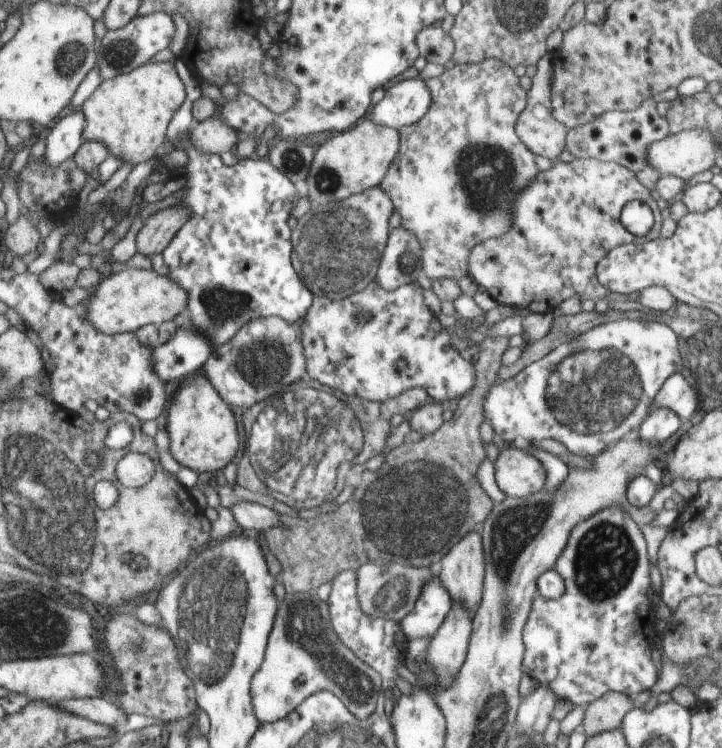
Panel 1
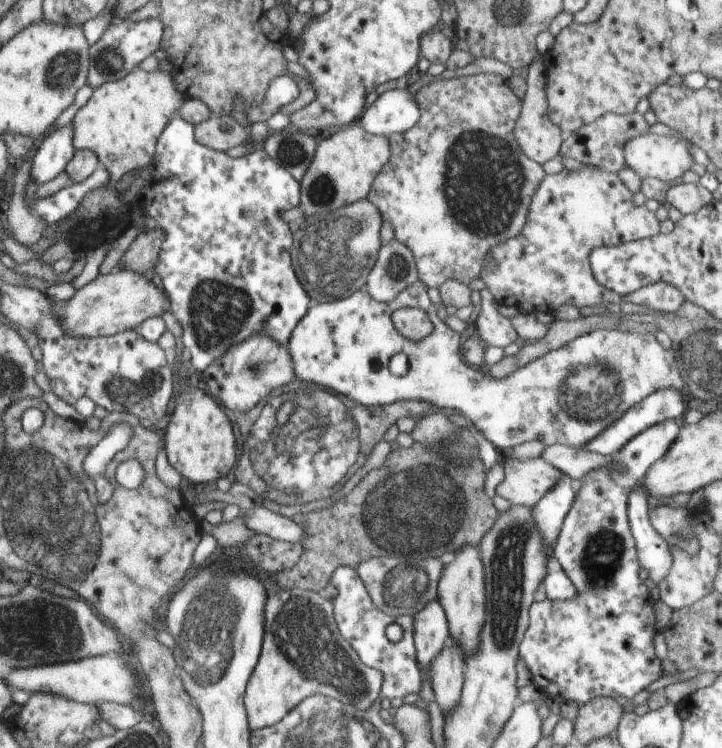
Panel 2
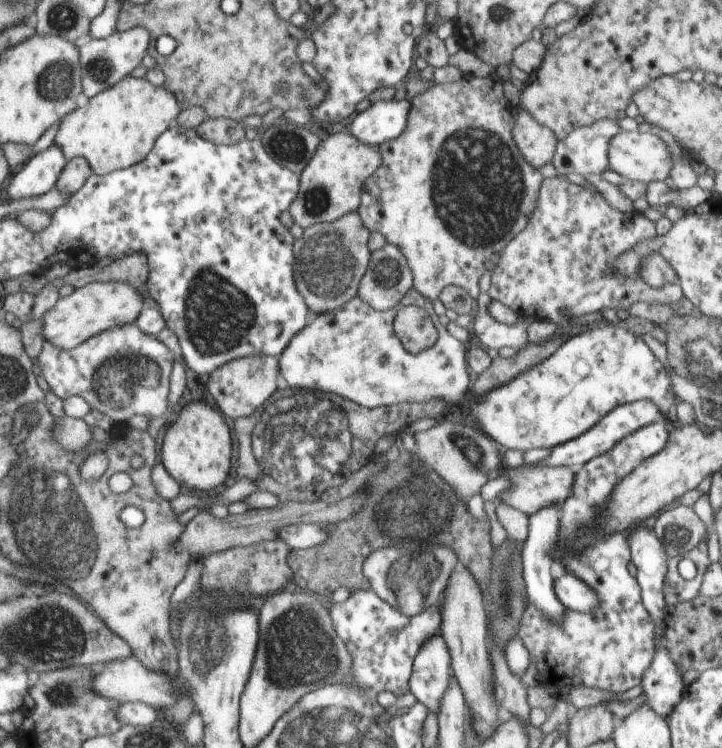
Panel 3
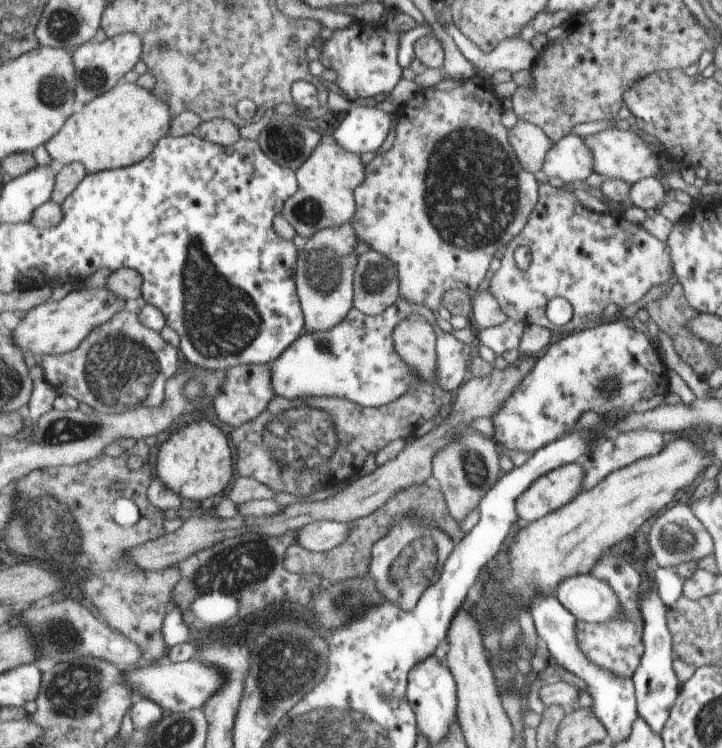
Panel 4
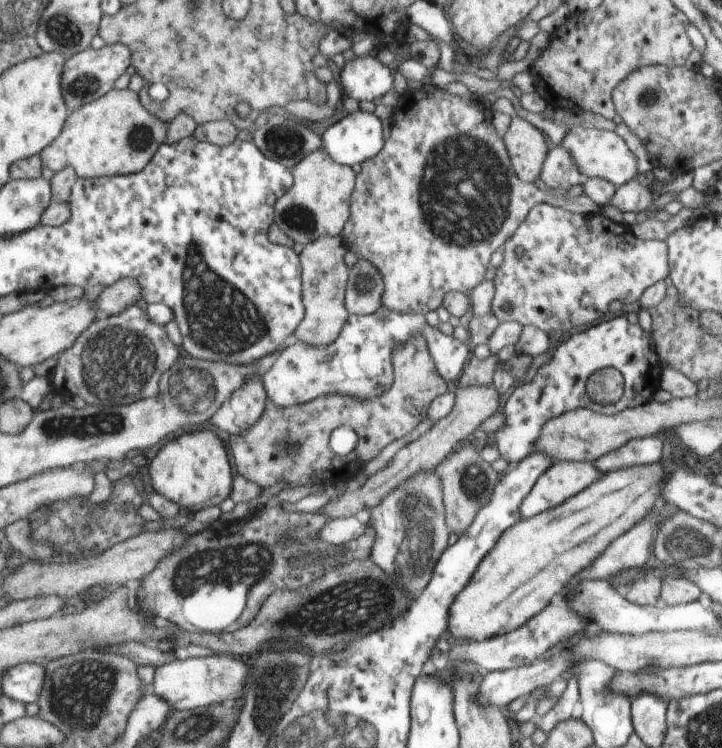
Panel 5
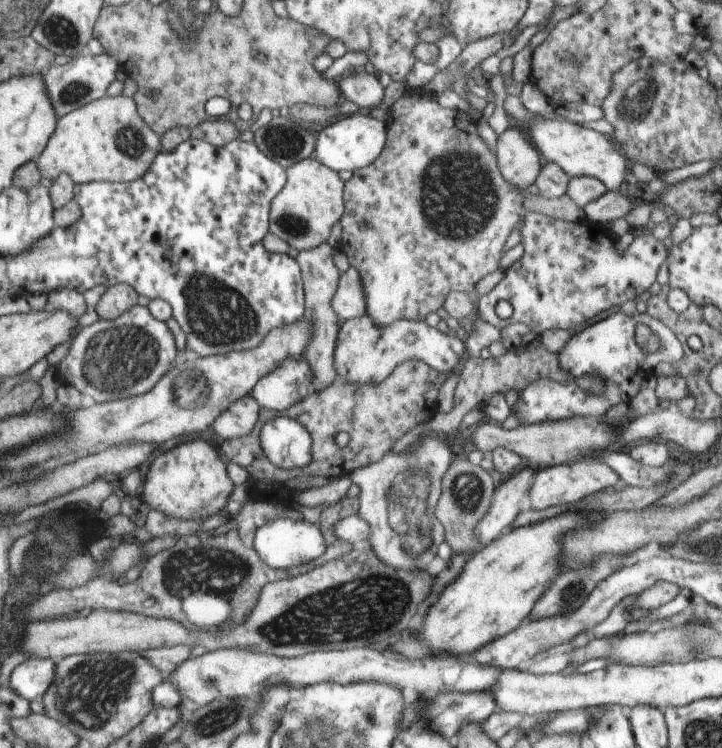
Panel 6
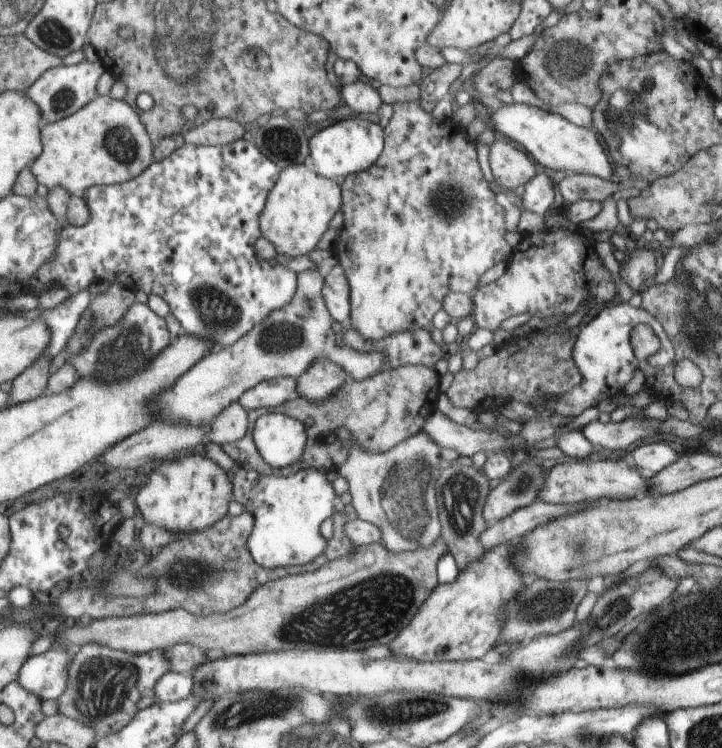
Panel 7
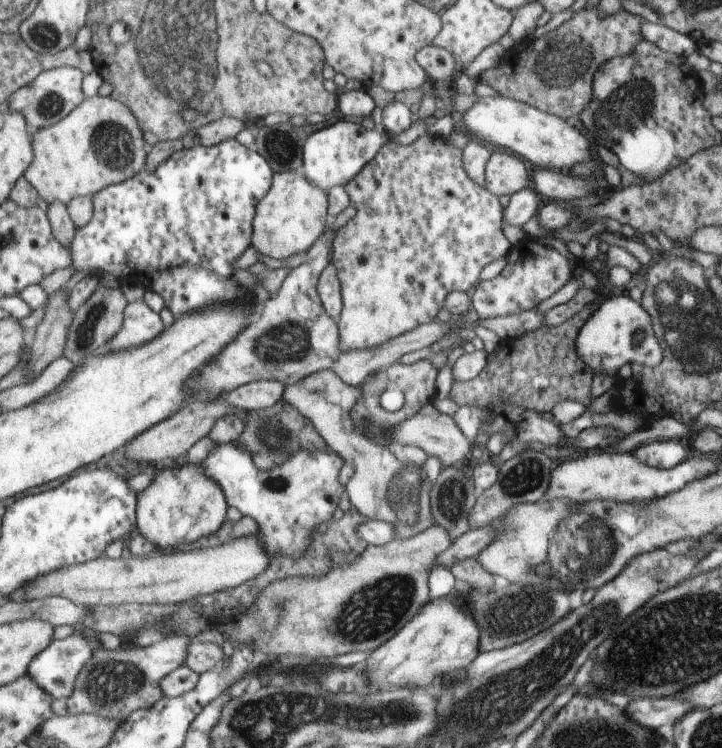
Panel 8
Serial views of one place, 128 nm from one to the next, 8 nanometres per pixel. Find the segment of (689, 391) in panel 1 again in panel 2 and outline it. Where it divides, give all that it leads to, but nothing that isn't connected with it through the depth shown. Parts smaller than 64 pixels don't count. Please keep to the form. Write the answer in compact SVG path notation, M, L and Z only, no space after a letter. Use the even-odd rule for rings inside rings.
M663 388L649 394L649 396L643 398L641 402L637 402L635 406L631 406L631 408L627 410L621 418L618 418L617 421L611 424L611 426L607 426L597 438L592 438L591 442L587 442L582 450L599 454L599 456L609 456L609 454L620 450L630 438L633 438L633 436L639 434L639 432L645 430L648 426L667 419L673 419L674 421L682 420L687 406L691 406L691 404L686 404L682 399L679 390L673 390L673 388Z

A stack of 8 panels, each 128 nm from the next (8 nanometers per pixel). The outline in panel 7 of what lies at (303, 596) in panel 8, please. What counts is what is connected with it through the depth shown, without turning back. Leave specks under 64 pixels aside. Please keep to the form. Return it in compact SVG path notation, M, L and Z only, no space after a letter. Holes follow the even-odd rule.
M441 539L427 547L413 551L392 553L381 543L357 546L351 554L331 560L327 565L311 573L302 573L265 582L257 586L249 598L237 606L227 608L219 614L205 608L195 614L185 609L174 609L163 613L144 613L108 617L93 620L89 626L79 622L68 622L63 634L55 634L55 642L77 654L88 643L98 643L129 653L147 653L154 649L173 648L180 643L188 643L205 651L223 651L225 657L243 654L278 651L321 651L323 649L344 649L363 652L376 645L392 642L418 613L422 603L439 586L436 580L436 563L448 553Z

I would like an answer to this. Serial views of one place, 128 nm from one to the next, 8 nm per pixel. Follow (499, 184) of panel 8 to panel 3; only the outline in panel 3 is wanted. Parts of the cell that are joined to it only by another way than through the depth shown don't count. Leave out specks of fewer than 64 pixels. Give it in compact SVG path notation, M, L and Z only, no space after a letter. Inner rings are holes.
M519 110L516 117L518 120L514 126L514 142L531 166L541 168L553 157L556 134L525 110Z

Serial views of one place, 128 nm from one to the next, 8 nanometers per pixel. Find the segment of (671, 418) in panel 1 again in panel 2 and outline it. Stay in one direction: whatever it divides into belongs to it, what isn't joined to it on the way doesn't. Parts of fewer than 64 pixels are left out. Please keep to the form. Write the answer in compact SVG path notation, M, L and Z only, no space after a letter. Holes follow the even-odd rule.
M673 419L648 426L620 448L613 464L587 472L581 480L574 482L574 501L563 517L551 556L575 586L575 596L571 600L533 603L520 650L521 662L529 670L530 682L545 696L557 701L571 700L578 705L585 705L597 697L623 696L630 701L637 692L659 678L659 660L653 652L655 616L651 602L647 600L647 588L637 576L638 550L633 548L632 531L627 528L625 500L631 489L643 480L645 471L667 452L677 436ZM617 464L625 470L619 472Z

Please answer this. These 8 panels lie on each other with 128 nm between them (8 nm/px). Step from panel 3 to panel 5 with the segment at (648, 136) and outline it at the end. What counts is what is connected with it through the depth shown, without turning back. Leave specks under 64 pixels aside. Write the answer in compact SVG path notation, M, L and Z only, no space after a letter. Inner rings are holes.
M572 126L558 144L571 152L571 158L578 164L578 170L584 178L601 178L618 187L635 176L635 158L625 148L621 137L613 131Z

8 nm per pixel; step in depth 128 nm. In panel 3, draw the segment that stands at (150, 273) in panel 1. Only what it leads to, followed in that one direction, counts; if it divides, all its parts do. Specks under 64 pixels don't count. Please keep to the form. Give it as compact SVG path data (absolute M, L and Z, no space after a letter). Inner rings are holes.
M97 281L75 289L70 295L60 297L55 306L45 314L43 338L63 350L73 350L90 338L114 329L115 326L135 324L142 314L141 290L131 282Z

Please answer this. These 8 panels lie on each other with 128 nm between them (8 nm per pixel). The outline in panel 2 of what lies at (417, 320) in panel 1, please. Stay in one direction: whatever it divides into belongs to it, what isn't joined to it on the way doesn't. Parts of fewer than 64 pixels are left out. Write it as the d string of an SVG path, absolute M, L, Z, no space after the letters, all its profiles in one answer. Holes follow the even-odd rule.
M419 280L406 286L391 302L377 302L364 289L351 293L347 298L314 302L285 344L294 358L296 378L310 383L313 390L316 386L323 386L365 407L376 408L392 404L393 401L411 399L431 403L437 410L455 408L493 444L500 455L531 440L539 440L545 447L565 445L582 449L649 394L663 388L680 391L683 386L673 348L663 348L653 334L638 336L626 332L622 327L588 332L528 362L513 374L491 378L485 369L467 366L463 358L461 335L451 330L447 322L443 322L443 314L439 314L435 302L431 302L427 288ZM398 308L420 308L426 311L434 325L431 334L417 342L404 337L393 322L393 314Z

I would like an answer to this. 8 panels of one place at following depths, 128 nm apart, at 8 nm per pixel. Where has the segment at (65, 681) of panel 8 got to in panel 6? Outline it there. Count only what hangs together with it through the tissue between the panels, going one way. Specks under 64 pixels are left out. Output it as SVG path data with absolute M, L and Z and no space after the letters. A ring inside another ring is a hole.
M30 658L17 665L7 683L21 698L29 702L42 698L58 678L57 662L51 659Z

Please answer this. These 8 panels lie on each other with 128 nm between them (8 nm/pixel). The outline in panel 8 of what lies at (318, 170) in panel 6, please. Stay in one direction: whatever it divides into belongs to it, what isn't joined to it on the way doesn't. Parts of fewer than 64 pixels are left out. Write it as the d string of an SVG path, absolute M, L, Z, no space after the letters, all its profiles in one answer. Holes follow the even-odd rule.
M284 171L273 172L275 174L275 186L270 186L271 194L259 202L259 214L255 214L255 250L260 255L274 259L280 259L290 263L290 257L296 252L305 253L321 236L325 228L325 192L318 187L310 186L309 180L301 172Z

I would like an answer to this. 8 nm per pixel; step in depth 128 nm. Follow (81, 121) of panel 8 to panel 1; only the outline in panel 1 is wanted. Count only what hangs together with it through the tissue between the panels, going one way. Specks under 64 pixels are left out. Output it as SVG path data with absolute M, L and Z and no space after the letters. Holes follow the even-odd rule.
M169 61L144 63L127 74L103 80L81 106L87 120L83 138L103 142L111 155L129 164L147 162L163 145L171 114L185 104L184 84Z

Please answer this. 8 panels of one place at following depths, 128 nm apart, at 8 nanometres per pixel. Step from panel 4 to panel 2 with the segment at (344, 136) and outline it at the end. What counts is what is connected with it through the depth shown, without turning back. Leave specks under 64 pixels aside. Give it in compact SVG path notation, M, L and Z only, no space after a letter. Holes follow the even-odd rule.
M406 88L381 89L379 96L371 103L367 110L363 111L363 116L359 119L359 126L373 136L385 136L389 138L391 134L399 134L409 130L411 126L419 120L421 110L418 106L416 94L411 94Z

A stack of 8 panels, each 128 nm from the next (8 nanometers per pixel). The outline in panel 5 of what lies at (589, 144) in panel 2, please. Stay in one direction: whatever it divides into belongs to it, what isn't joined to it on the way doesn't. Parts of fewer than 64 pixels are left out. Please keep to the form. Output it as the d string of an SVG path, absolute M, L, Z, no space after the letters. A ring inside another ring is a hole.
M559 144L551 145L550 152L543 161L539 178L549 188L561 190L576 188L585 179L578 170L578 164L571 158L571 152Z

